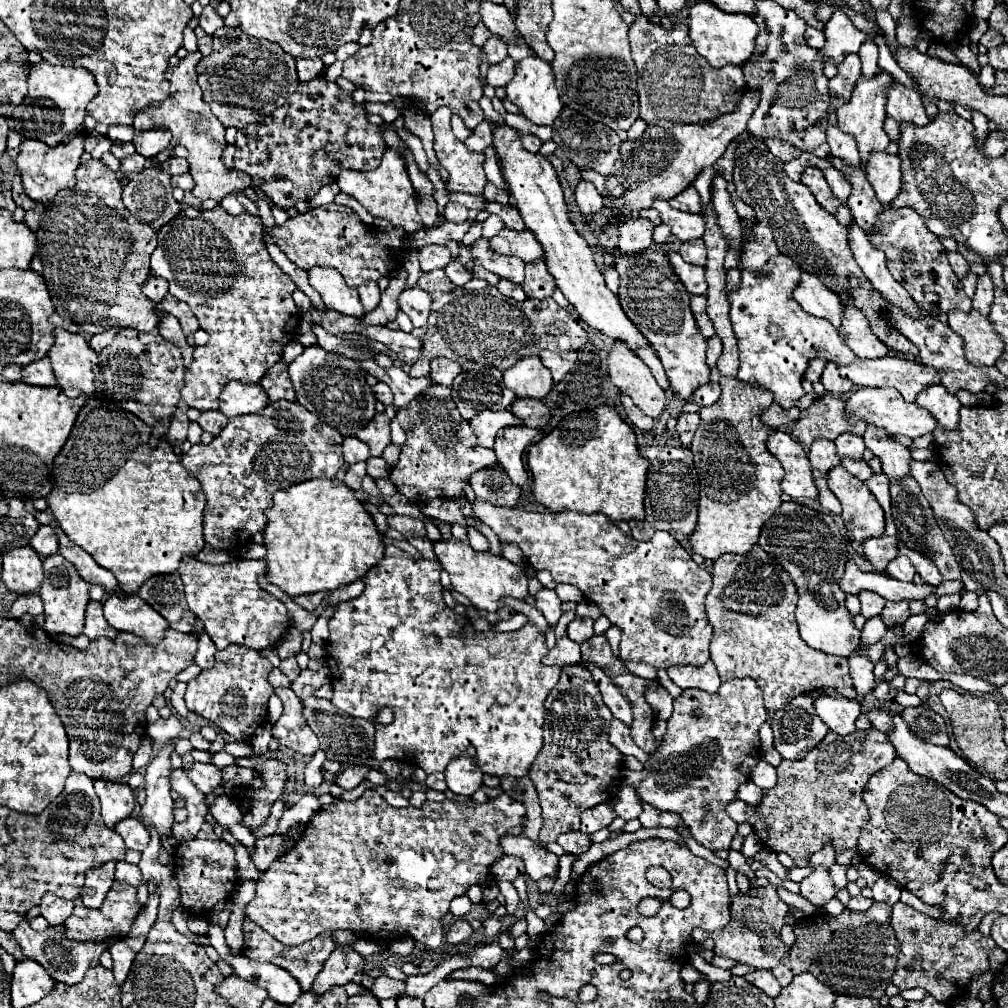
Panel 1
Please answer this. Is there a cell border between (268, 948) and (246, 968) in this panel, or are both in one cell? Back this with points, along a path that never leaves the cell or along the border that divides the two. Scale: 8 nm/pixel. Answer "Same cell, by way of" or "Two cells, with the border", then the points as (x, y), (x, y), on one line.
Two cells, with the border (242, 952), (257, 962), (273, 963), (289, 971), (297, 979), (297, 982), (300, 983), (303, 992)

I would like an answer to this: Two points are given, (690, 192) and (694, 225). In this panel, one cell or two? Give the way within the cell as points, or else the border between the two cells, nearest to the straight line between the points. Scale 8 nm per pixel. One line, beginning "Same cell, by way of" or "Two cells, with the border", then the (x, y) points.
Two cells, with the border (668, 200), (668, 203), (672, 207), (674, 207), (674, 209), (679, 209), (680, 211), (685, 211), (693, 214), (702, 213)

